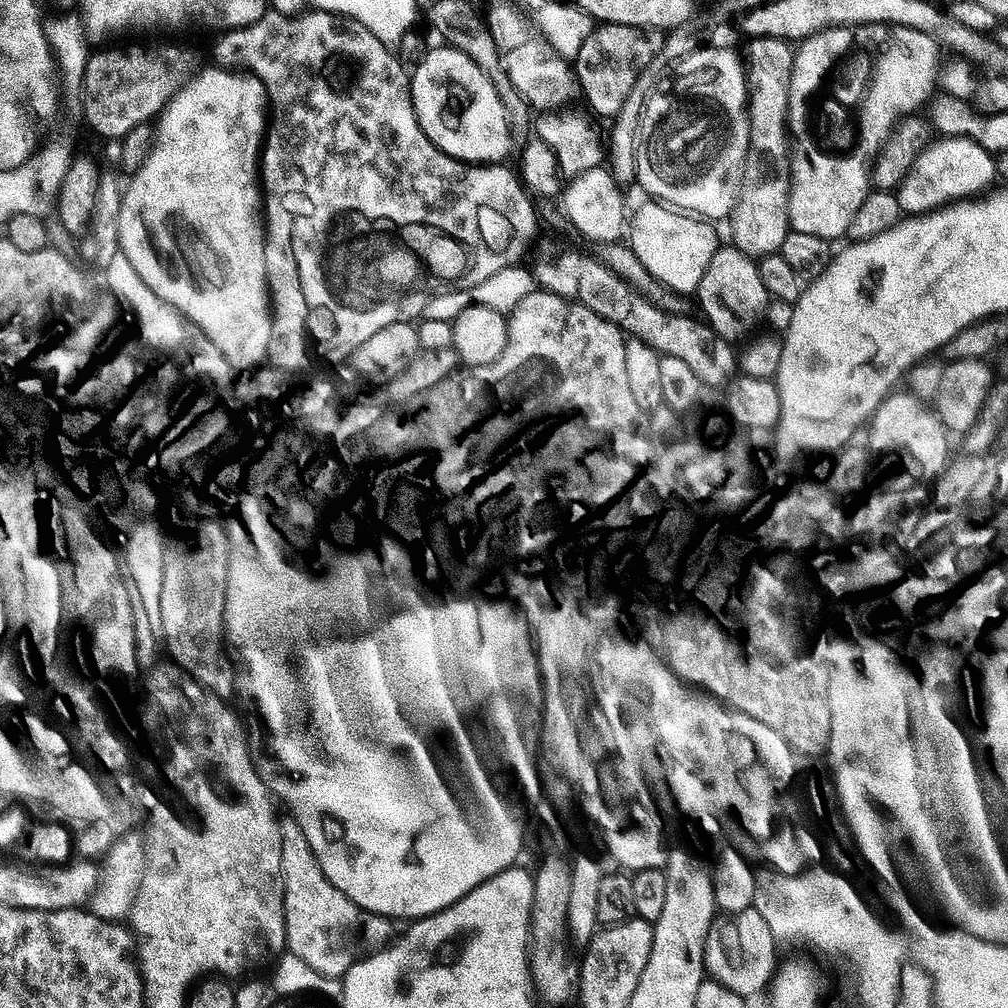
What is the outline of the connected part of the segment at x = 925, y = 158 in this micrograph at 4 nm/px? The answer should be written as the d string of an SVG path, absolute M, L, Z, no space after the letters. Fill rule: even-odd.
M943 137L928 145L896 191L905 215L921 216L989 191L998 178L995 157L970 138Z

